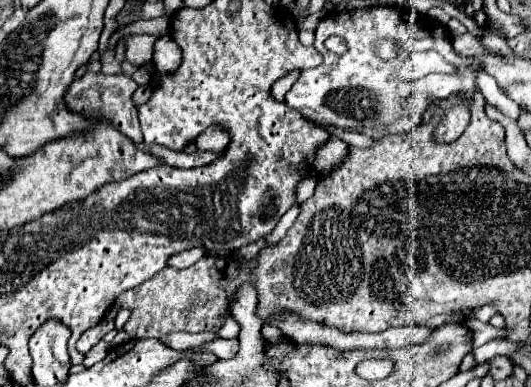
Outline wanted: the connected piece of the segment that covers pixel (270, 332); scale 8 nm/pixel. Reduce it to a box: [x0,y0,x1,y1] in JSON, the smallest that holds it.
[261,322,290,342]

